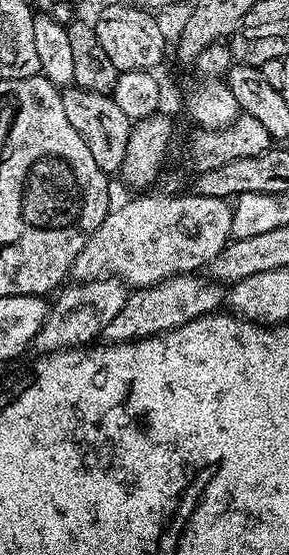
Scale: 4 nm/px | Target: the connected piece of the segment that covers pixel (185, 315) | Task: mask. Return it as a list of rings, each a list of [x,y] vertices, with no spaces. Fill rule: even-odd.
[[[181,273],[178,277],[168,277],[165,281],[149,285],[145,289],[133,289],[123,303],[119,315],[115,315],[111,323],[107,323],[104,340],[109,343],[140,341],[142,337],[155,337],[183,327],[191,323],[191,319],[218,312],[226,304],[226,290],[217,283],[204,285],[199,278],[200,276],[192,273]]]

